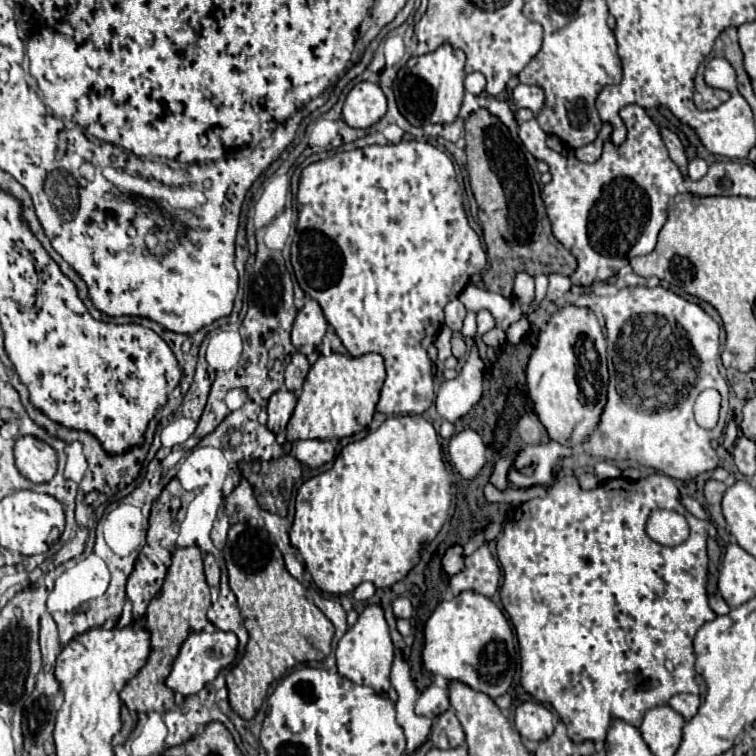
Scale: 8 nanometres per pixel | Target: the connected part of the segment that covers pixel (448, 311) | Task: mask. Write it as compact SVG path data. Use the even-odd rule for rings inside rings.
M453 300L445 306L445 324L451 330L461 330L465 320L465 306L459 300Z

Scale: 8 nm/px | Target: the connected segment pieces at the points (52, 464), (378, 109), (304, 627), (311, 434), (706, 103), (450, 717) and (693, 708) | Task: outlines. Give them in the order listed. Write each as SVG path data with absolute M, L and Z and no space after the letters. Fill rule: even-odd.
M21 436L15 442L15 466L35 484L49 482L57 472L57 452L35 436Z
M359 82L343 104L343 120L351 128L369 128L387 112L387 98L379 84Z
M235 524L229 530L223 548L229 570L229 586L237 596L249 642L239 664L225 674L231 708L245 720L253 718L261 708L269 684L281 678L287 668L301 662L321 662L332 652L335 632L331 620L307 598L307 590L287 572L283 556L267 532L249 524Z
M333 352L329 356L319 356L305 378L297 408L287 424L287 440L341 440L345 436L361 432L373 420L383 382L385 362L381 354L371 352L363 356L345 356Z
M703 64L699 66L697 70L697 76L695 76L695 106L699 110L705 110L705 108L717 108L721 102L725 102L729 98L727 92L723 90L715 90L711 86L707 86L703 82Z
M449 708L447 712L443 712L433 728L431 728L431 740L439 750L449 750L449 748L457 748L457 746L465 746L465 732L453 712L453 708Z
M677 694L669 700L669 706L673 710L677 710L685 720L691 720L697 714L699 704L701 704L701 700L695 694Z

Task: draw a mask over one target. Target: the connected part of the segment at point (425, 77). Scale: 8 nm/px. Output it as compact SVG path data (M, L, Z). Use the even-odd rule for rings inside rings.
M443 44L433 52L411 58L399 70L397 80L393 84L401 114L413 126L421 126L427 120L439 122L439 124L453 122L459 114L463 101L463 78L465 78L463 66L465 66L465 52L459 48L453 48L451 44Z

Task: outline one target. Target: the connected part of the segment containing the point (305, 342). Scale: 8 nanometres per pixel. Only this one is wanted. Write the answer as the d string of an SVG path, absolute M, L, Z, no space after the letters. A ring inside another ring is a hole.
M307 300L305 306L297 312L297 318L295 318L295 324L293 324L293 332L291 332L291 340L293 340L293 346L297 350L303 350L303 348L317 348L327 332L327 320L323 316L323 310L321 306L315 302L315 300Z

